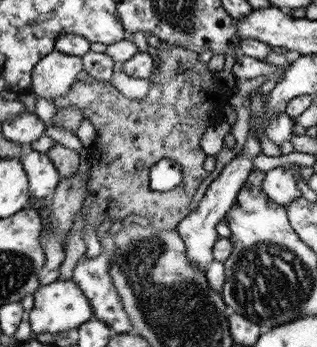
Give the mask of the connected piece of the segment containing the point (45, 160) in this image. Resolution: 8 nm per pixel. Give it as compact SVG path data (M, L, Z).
M34 150L23 158L23 165L28 173L28 188L34 198L48 201L60 184L59 169L45 153Z

